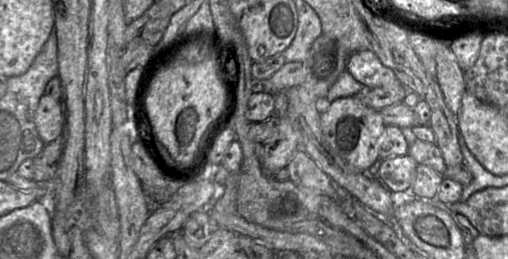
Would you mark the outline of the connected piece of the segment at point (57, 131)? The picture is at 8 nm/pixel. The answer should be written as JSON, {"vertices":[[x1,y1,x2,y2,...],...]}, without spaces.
{"vertices":[[43,94,35,113,35,125,41,140,47,144,63,133,61,100]]}

